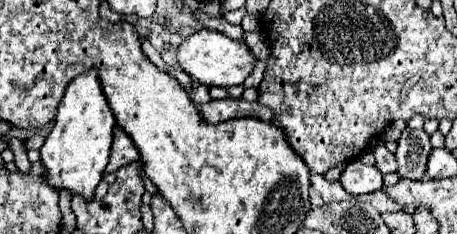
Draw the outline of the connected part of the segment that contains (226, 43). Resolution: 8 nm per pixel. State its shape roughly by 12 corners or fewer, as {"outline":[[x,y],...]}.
{"outline":[[215,29],[193,33],[177,63],[203,85],[243,85],[255,55]]}

